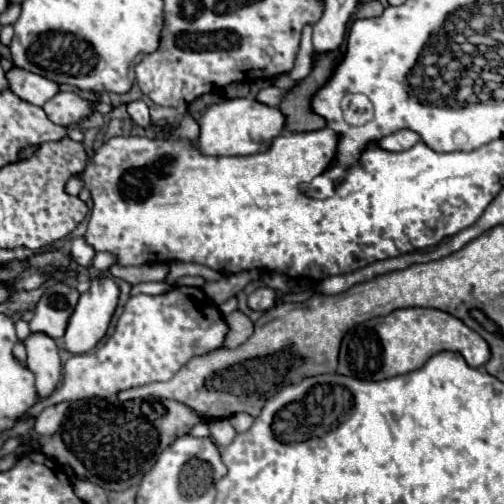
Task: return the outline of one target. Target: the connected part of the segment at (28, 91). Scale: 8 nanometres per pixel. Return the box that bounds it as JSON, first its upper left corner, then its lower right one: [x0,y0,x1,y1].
[6,67,58,105]

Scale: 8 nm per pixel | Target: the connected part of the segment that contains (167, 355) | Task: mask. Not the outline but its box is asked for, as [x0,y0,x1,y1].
[18,287,228,421]

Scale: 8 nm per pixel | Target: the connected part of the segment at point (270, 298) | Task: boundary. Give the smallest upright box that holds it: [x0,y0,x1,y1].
[248,287,276,311]

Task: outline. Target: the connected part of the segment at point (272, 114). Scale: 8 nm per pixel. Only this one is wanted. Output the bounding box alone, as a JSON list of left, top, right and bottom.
[192,97,284,155]

